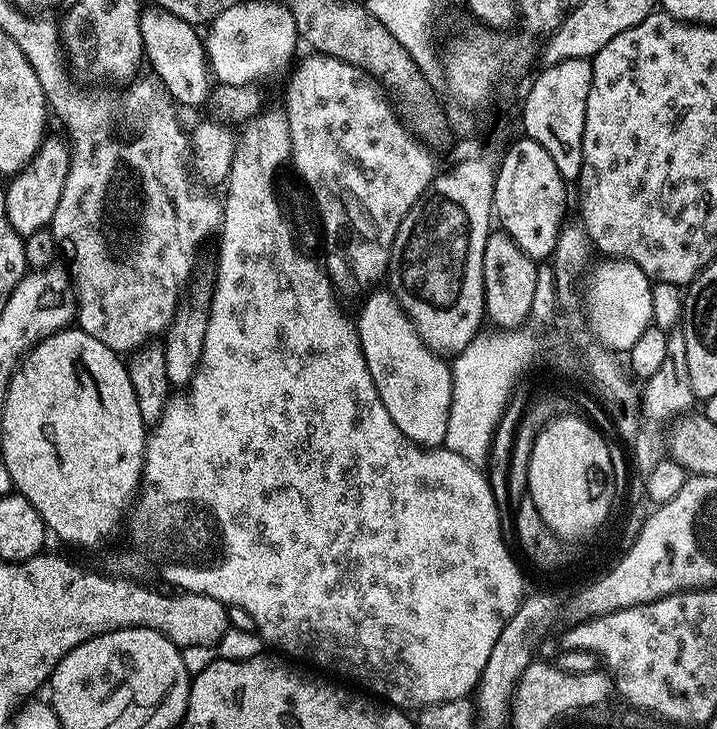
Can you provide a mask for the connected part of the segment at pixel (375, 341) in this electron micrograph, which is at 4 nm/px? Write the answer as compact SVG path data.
M380 290L369 291L363 297L360 317L357 315L354 323L366 366L370 370L370 378L374 378L374 386L378 390L378 398L382 398L382 406L386 406L390 418L394 418L394 426L398 426L398 430L402 430L406 438L410 438L421 448L441 447L446 438L446 422L450 422L452 401L452 369L449 361L426 346L414 322L404 313L404 308L391 290L376 291Z

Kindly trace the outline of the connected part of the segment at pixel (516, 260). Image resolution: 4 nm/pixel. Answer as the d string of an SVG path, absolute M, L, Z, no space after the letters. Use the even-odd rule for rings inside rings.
M503 230L489 231L486 238L486 250L482 254L482 278L484 279L484 311L487 319L493 320L500 330L516 330L527 321L532 312L532 304L538 297L536 287L540 284L540 272L537 261L531 260Z

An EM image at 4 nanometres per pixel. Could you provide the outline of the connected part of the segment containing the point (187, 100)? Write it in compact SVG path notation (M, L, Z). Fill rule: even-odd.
M155 6L145 7L140 14L140 29L144 43L144 60L153 68L159 80L177 105L196 108L210 100L210 65L206 44L197 25Z

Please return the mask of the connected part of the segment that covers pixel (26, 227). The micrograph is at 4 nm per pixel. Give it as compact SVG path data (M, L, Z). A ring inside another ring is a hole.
M45 135L31 163L20 173L7 181L8 189L3 189L6 198L6 218L19 236L29 236L38 230L48 228L62 199L62 186L66 186L66 174L70 174L72 161L71 143L63 135Z

